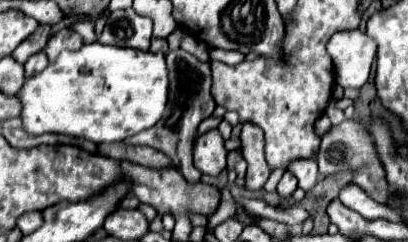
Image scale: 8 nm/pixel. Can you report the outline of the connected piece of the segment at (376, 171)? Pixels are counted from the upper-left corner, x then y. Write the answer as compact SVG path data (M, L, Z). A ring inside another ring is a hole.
M345 119L341 125L331 127L321 141L321 149L317 153L317 163L319 163L319 173L321 177L327 175L335 175L335 173L345 173L349 171L353 175L353 181L363 187L363 191L367 195L371 195L375 201L379 203L387 203L387 193L389 193L389 185L385 181L385 171L383 165L375 153L375 145L371 135L367 133L363 121L355 121L355 119Z

